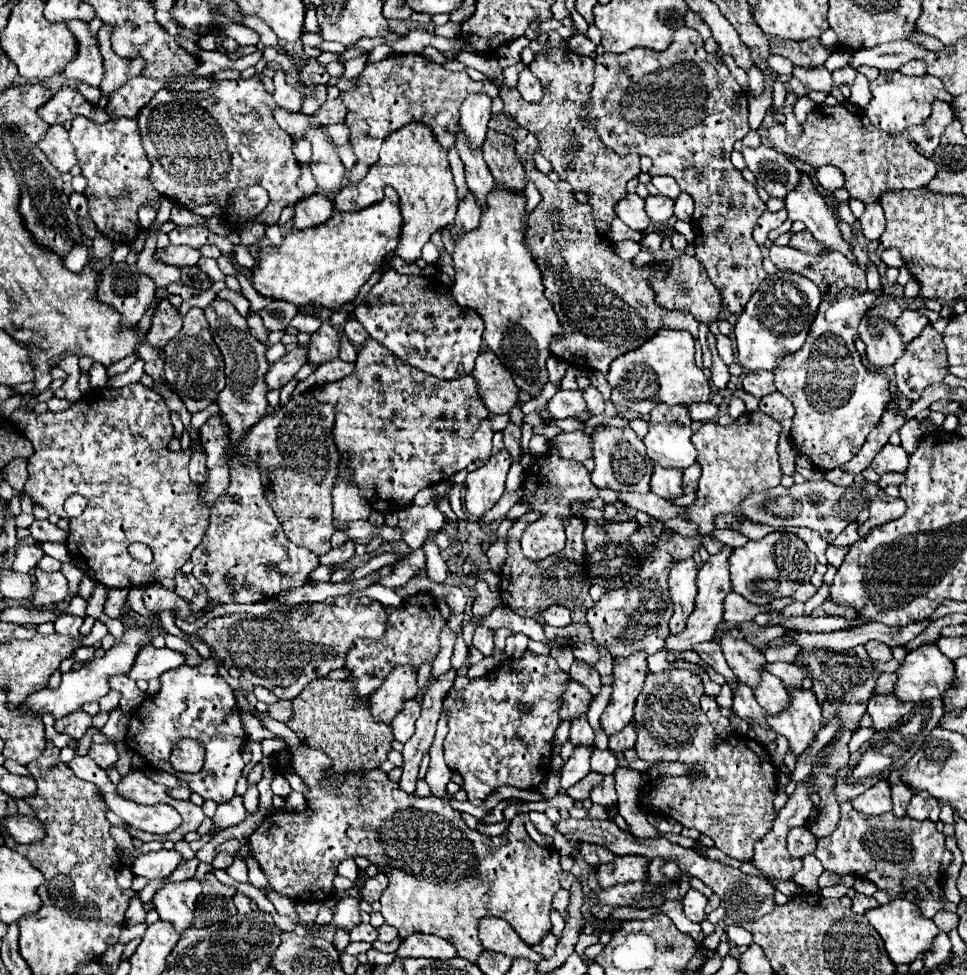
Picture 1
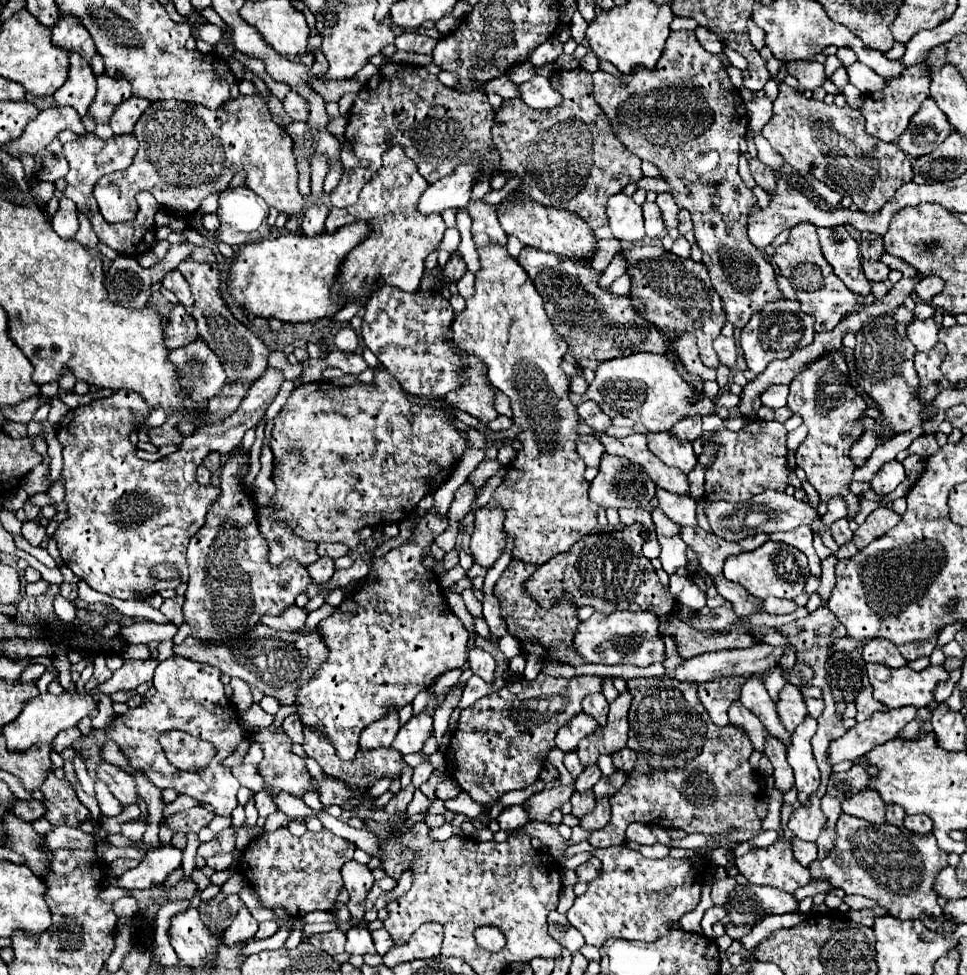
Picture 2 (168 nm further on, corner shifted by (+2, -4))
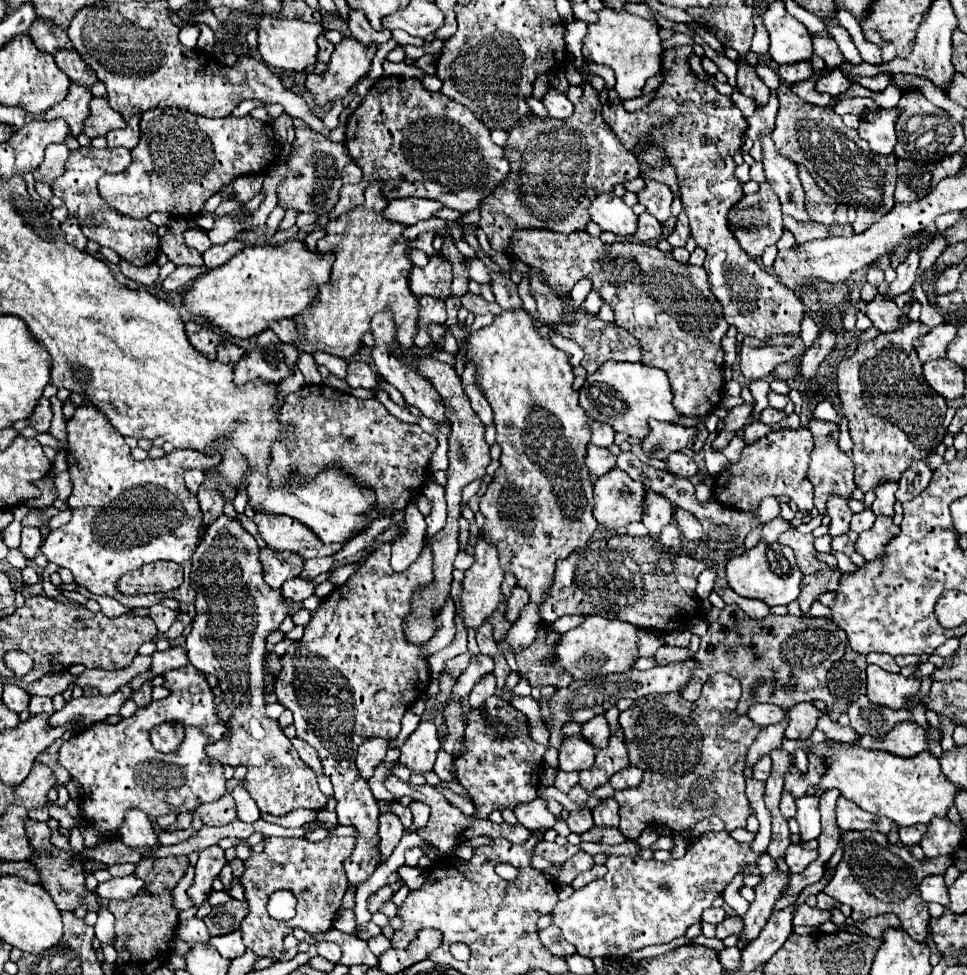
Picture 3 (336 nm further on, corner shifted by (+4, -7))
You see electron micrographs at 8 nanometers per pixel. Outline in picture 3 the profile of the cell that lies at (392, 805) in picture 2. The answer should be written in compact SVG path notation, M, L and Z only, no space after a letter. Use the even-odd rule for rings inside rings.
M380 814L380 858L382 862L386 862L392 854L392 850L396 848L396 844L400 842L402 834L404 834L404 826L400 822L400 818L396 814Z

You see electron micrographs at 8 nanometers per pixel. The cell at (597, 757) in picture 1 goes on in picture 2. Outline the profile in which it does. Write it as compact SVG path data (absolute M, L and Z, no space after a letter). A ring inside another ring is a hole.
M588 765L588 767L580 773L580 777L576 779L574 787L576 787L576 791L588 791L588 789L592 789L592 787L598 783L600 777L602 777L600 767L598 767L598 765Z

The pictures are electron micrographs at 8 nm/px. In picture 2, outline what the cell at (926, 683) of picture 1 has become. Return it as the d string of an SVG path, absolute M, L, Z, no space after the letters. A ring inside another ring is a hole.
M866 663L866 673L868 679L874 687L874 697L882 701L888 709L904 707L904 705L914 705L914 707L928 707L934 701L934 691L938 683L948 681L950 673L942 665L930 665L922 671L914 671L910 667L900 667L900 669L890 669L886 665L876 665L876 663Z

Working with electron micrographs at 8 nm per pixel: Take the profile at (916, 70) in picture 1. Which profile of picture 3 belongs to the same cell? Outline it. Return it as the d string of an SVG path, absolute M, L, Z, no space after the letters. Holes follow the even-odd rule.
M774 2L764 14L770 34L770 58L776 64L794 64L812 58L812 36L802 22L784 10L784 2Z

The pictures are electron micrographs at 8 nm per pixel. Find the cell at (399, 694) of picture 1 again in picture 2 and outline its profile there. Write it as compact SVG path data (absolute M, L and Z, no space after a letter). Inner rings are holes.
M390 709L390 713L386 717L382 717L382 721L374 721L370 727L366 727L360 733L360 745L362 745L362 749L390 747L398 729L400 729L398 709Z

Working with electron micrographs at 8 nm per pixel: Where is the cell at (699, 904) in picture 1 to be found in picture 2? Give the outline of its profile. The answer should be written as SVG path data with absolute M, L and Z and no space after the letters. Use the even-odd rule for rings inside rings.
M588 841L570 846L557 863L562 865L568 858L588 852L602 861L602 873L588 883L588 891L576 897L572 909L566 913L568 921L584 935L588 945L602 947L610 937L656 941L660 939L660 921L678 921L684 913L694 911L700 901L700 879L693 861L688 858L664 857L658 861L646 859L640 853L618 845L610 849L594 849Z

